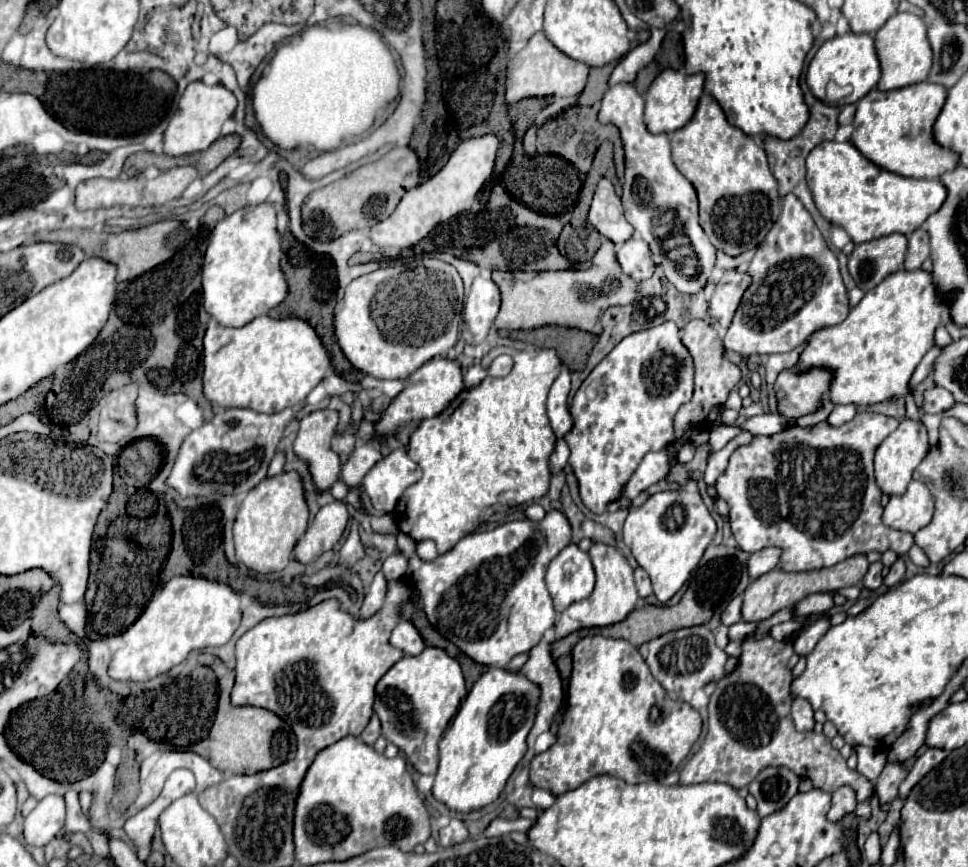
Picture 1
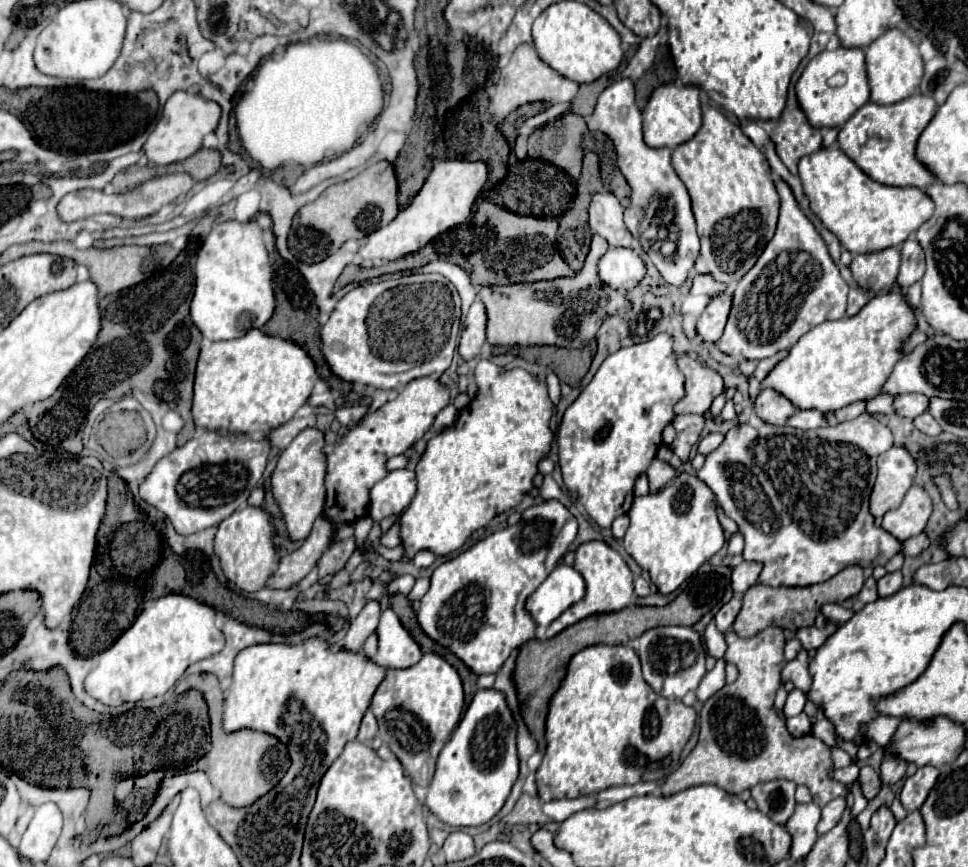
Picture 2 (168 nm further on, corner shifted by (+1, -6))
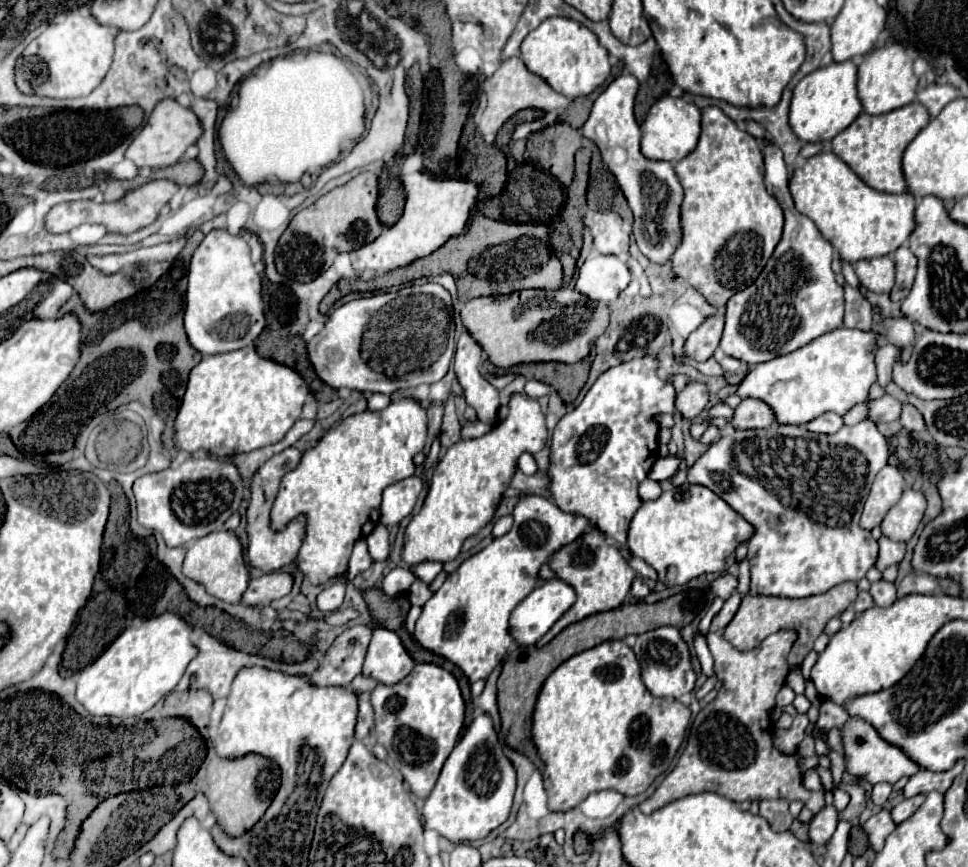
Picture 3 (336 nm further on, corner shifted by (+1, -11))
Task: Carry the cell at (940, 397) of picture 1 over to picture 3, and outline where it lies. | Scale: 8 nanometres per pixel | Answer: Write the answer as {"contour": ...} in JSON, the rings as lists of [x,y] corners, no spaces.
{"contour":[[[891,395],[875,399],[867,405],[869,405],[867,419],[873,421],[873,423],[887,423],[887,421],[897,421],[899,419],[899,401],[893,399]]]}

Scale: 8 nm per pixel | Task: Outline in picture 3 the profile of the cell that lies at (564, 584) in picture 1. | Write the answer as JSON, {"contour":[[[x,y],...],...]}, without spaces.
{"contour":[[[549,579],[541,585],[537,585],[511,613],[509,617],[509,633],[513,637],[515,643],[519,645],[533,645],[537,643],[549,629],[551,625],[575,603],[575,591],[571,589],[571,585],[567,585],[561,579]]]}

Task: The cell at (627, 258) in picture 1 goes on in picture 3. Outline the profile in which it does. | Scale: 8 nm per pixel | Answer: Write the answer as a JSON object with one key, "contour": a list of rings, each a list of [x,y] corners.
{"contour":[[[591,255],[579,267],[575,289],[591,301],[609,303],[629,285],[631,273],[619,257]]]}

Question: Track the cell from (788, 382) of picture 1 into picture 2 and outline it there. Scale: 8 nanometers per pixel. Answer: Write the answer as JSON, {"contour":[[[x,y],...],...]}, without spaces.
{"contour":[[[765,388],[761,390],[761,394],[757,396],[755,400],[755,412],[769,424],[775,424],[775,426],[783,426],[787,422],[787,418],[791,414],[795,414],[795,404],[785,398],[783,394],[771,390],[771,388]]]}

